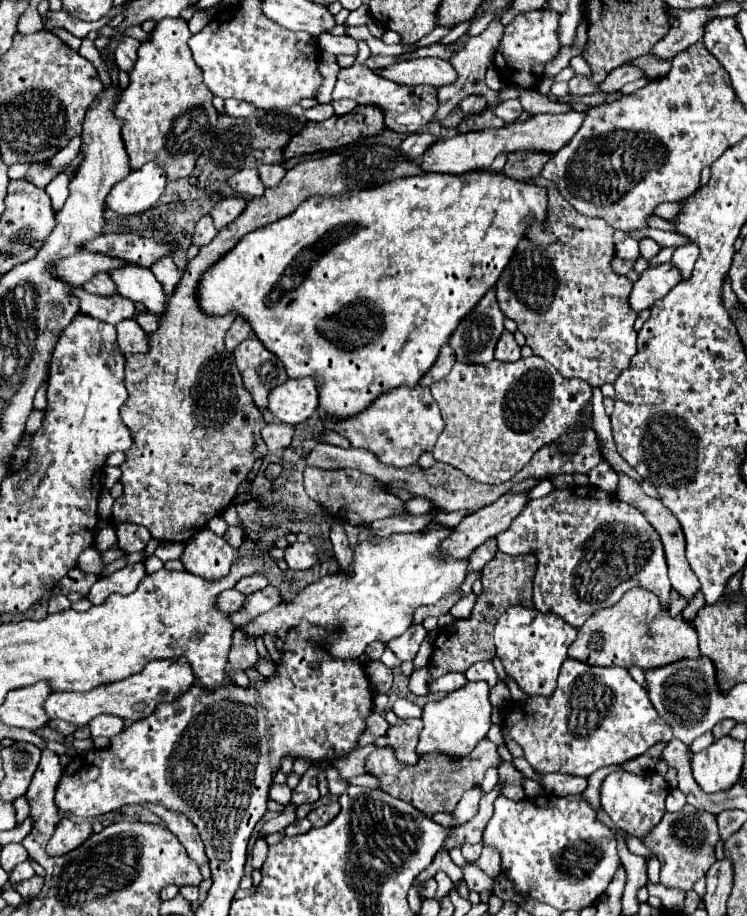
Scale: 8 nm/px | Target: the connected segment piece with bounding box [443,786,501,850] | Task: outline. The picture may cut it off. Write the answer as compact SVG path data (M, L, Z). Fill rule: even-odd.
M495 786L489 794L483 794L481 802L479 802L479 810L475 814L475 818L471 818L467 824L461 824L457 826L447 842L443 844L443 850L451 850L455 846L463 846L463 844L477 844L483 840L483 830L487 826L487 822L491 820L491 814L493 814L493 802L497 800L497 796L501 796L501 788Z

